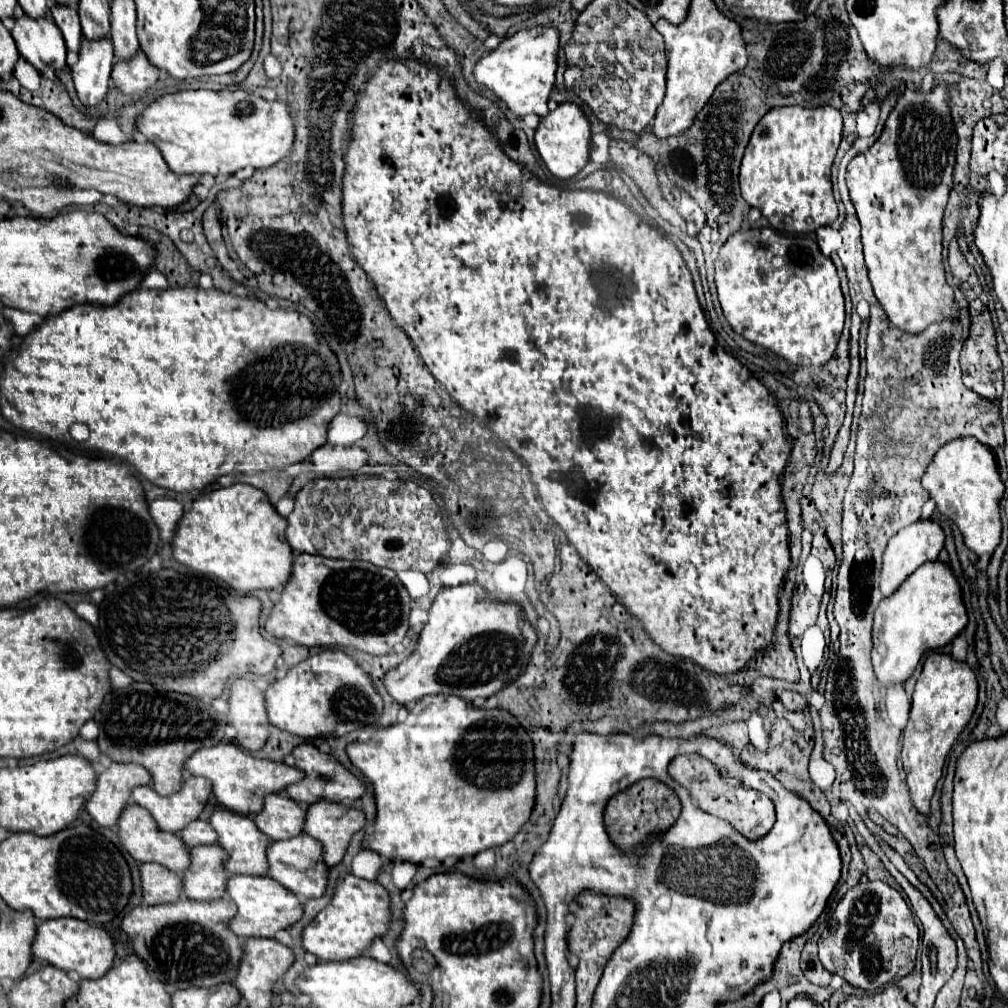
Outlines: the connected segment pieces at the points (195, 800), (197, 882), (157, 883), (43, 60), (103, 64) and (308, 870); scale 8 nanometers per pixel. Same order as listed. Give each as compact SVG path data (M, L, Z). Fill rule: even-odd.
M189 776L181 790L173 796L159 796L151 786L139 786L133 790L131 800L147 808L161 830L181 832L189 822L197 820L205 804L213 796L213 784L207 778Z
M219 844L191 848L191 866L183 874L183 892L189 900L223 898L229 872L225 870L225 850Z
M141 864L143 904L177 902L181 894L181 876L161 864Z
M23 14L15 18L11 34L19 54L39 72L47 66L53 66L53 70L65 66L65 40L61 38L61 30L53 26L51 18L29 18Z
M87 38L81 42L79 60L71 66L71 72L77 96L85 106L95 106L105 98L113 62L115 54L109 38L105 42L89 42Z
M301 834L297 838L273 842L267 850L267 858L269 858L269 876L283 884L287 890L303 898L321 898L325 894L329 868L325 866L325 862L321 862L321 842L317 842L315 838Z

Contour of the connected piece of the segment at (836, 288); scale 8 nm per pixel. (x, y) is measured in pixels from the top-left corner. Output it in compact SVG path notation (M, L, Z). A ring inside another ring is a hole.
M751 228L731 234L715 260L715 284L725 320L737 334L773 350L793 364L823 366L831 360L845 322L845 302L835 264L821 254L817 242L809 236L783 236L773 228ZM775 256L783 258L781 268L773 268L771 260Z

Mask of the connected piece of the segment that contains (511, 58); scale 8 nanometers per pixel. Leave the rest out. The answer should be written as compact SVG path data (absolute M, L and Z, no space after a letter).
M525 28L503 40L495 50L487 52L475 66L475 78L483 86L491 88L517 116L537 114L547 116L547 100L555 86L557 72L557 54L559 54L559 30L557 28Z

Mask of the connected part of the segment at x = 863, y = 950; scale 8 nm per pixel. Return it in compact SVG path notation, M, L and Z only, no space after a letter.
M875 880L875 882L857 884L855 888L847 890L847 894L839 900L837 908L829 918L827 930L819 938L819 960L827 972L841 976L853 988L861 988L867 994L875 994L883 990L889 982L913 972L917 946L919 946L919 928L913 920L907 902L895 888L891 888L881 880Z

